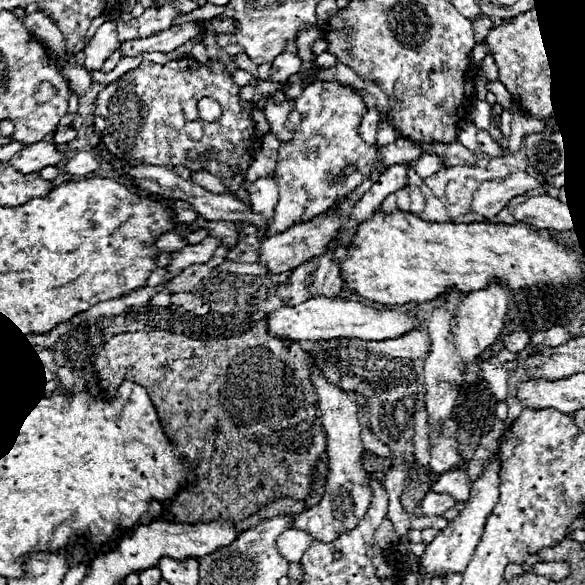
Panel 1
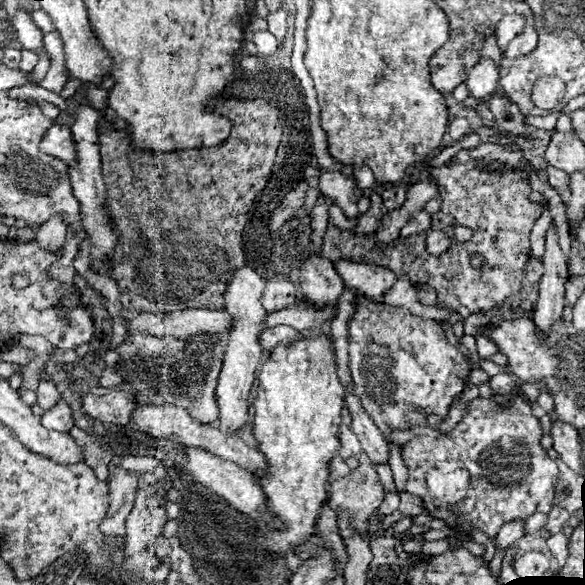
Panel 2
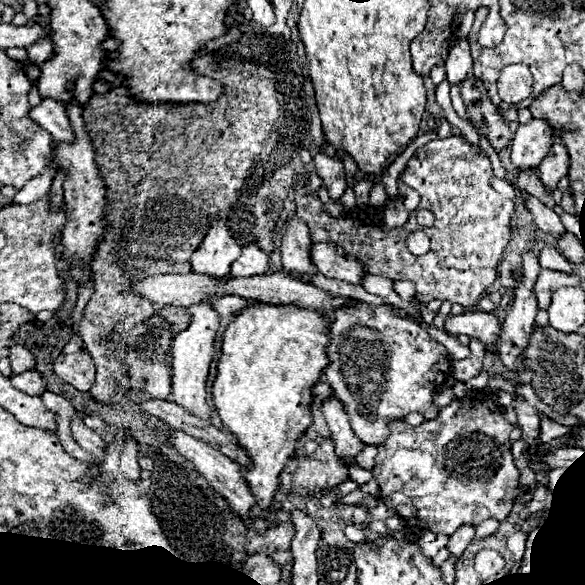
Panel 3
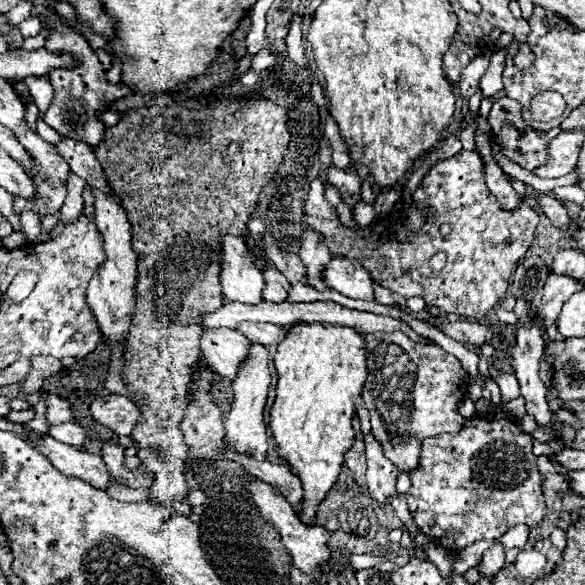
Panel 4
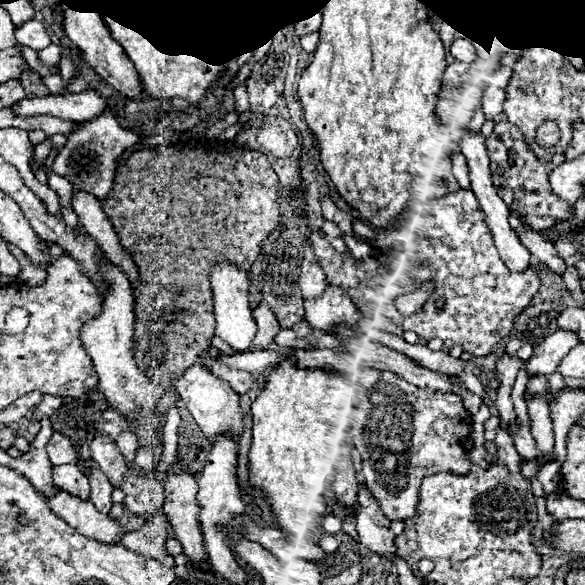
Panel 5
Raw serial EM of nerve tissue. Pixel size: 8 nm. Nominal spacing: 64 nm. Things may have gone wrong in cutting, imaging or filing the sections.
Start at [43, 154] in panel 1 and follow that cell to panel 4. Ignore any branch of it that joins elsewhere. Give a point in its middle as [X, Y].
[491, 84]

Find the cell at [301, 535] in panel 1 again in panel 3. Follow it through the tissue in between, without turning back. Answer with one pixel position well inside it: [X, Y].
[39, 187]

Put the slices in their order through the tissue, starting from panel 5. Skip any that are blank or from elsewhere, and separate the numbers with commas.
5, 4, 3, 2, 1

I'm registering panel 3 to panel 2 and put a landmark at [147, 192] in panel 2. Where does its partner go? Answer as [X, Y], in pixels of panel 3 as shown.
[136, 155]

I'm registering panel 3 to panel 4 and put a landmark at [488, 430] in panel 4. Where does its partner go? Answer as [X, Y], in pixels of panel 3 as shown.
[467, 421]

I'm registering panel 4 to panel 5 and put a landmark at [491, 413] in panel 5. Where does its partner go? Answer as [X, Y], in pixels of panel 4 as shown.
[486, 375]

